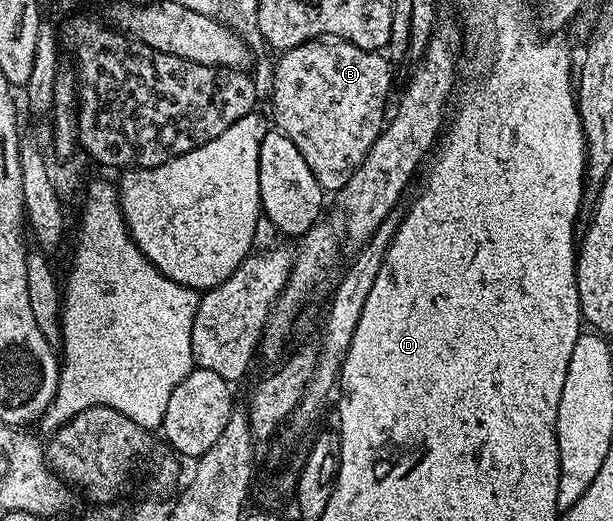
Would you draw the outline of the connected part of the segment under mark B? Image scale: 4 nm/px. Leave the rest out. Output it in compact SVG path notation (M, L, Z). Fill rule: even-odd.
M319 37L309 39L307 43L296 45L292 49L281 52L277 56L278 64L274 67L274 119L272 115L272 123L277 130L286 135L292 141L292 145L296 145L296 149L300 149L300 154L304 156L304 161L308 161L308 169L312 169L312 173L316 177L316 181L320 181L323 192L336 193L348 181L348 177L352 177L352 173L364 161L364 157L368 153L368 149L372 149L372 145L376 141L376 137L381 135L384 126L384 120L388 115L388 107L386 111L386 98L390 95L390 66L391 60L385 54L376 51L365 51L351 43L345 43L343 39Z

